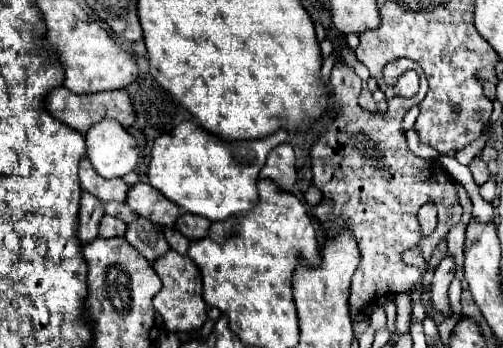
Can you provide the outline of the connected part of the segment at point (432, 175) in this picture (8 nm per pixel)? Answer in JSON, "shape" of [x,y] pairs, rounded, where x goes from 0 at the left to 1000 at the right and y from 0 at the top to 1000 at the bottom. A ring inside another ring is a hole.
{"shape":[[[793,167],[773,184],[773,241],[781,247],[797,213],[825,201],[837,224],[837,253],[821,282],[785,276],[773,293],[769,328],[738,328],[714,305],[718,230],[682,184],[666,184],[658,207],[658,264],[670,299],[670,333],[650,351],[650,368],[638,374],[634,397],[618,425],[622,471],[622,529],[642,552],[642,580],[626,592],[626,626],[654,649],[654,638],[682,638],[702,661],[702,678],[714,695],[722,747],[710,764],[698,805],[694,874],[702,891],[722,891],[742,879],[765,845],[813,839],[817,822],[833,805],[837,776],[813,764],[797,747],[805,718],[837,718],[845,753],[857,741],[861,718],[893,661],[917,632],[917,586],[909,552],[893,529],[893,506],[873,466],[829,454],[809,431],[805,385],[797,374],[797,345],[805,322],[829,305],[849,270],[849,224],[833,184],[809,167]],[[861,580],[873,609],[873,638],[861,672],[845,678],[829,638],[829,603]]]}

